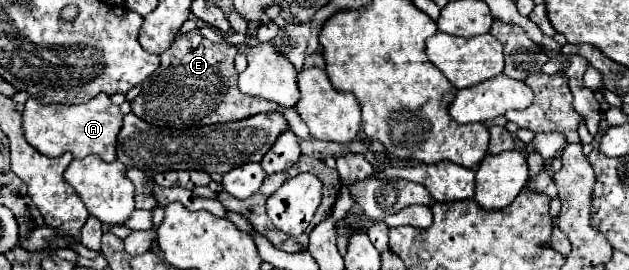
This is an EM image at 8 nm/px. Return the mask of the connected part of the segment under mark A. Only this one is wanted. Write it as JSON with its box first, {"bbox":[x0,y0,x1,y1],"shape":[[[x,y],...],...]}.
{"bbox":[22,94,122,162],"shape":[[[98,94],[94,96],[94,100],[78,106],[72,104],[44,106],[38,104],[34,98],[28,98],[22,110],[22,132],[26,142],[50,158],[70,152],[74,158],[96,154],[104,162],[112,162],[116,158],[116,136],[120,128],[122,128],[120,108],[114,106],[106,94]]]}

